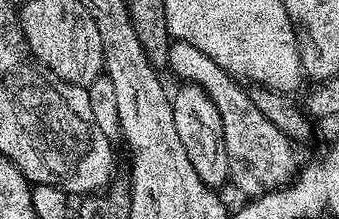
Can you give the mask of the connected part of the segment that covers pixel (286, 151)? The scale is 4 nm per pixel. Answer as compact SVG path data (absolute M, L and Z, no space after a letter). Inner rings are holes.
M173 40L170 43L167 68L178 76L178 81L198 84L211 98L211 102L215 102L219 116L223 118L229 180L245 198L274 192L294 179L299 168L297 156L293 153L294 142L285 136L283 130L279 130L275 122L269 121L256 109L250 93L245 88L241 89L242 85L224 68L186 40Z

